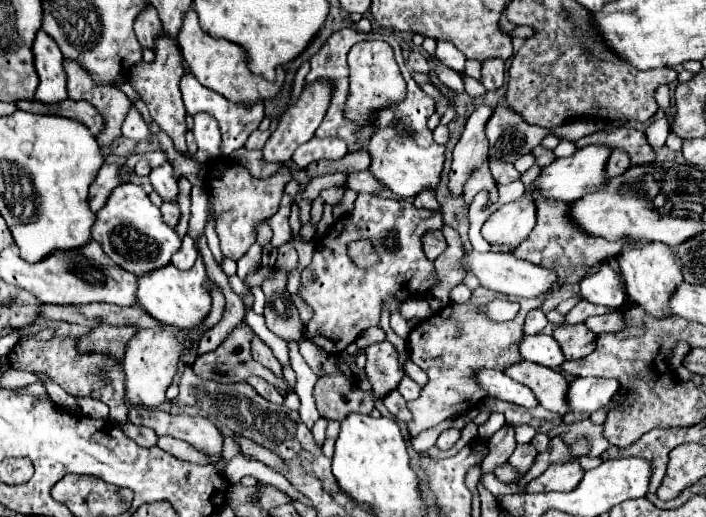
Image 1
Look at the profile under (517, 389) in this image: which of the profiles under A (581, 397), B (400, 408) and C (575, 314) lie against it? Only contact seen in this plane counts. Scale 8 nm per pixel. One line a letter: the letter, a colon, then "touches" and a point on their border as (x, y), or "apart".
A: apart
B: apart
C: apart

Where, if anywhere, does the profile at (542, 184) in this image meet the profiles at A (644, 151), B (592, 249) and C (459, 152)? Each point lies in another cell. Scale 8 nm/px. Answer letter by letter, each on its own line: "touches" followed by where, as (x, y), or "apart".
A: touches (597, 145)
B: touches (550, 199)
C: apart

